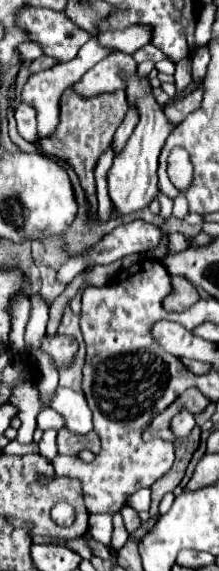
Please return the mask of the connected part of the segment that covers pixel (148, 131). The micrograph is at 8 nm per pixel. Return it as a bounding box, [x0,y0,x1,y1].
[107,75,171,213]

